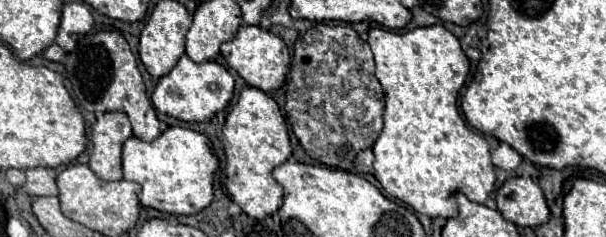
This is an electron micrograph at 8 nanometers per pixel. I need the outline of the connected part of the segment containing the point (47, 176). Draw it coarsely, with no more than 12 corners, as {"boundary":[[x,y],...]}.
{"boundary":[[45,167],[25,171],[23,191],[33,197],[57,195],[55,177]]}

